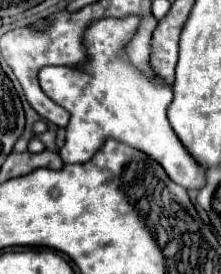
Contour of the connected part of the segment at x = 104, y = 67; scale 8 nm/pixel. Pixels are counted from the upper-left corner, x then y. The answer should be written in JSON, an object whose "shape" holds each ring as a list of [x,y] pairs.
{"shape":[[[137,17],[125,19],[101,19],[85,31],[85,49],[89,51],[89,63],[83,67],[45,67],[39,73],[41,89],[57,105],[71,113],[67,125],[67,139],[59,155],[65,163],[89,161],[101,145],[113,137],[125,145],[131,145],[151,159],[155,159],[171,181],[185,189],[205,187],[205,167],[185,149],[177,139],[167,119],[167,107],[173,99],[171,87],[153,83],[141,75],[129,59],[125,59],[125,43],[137,29]]]}

